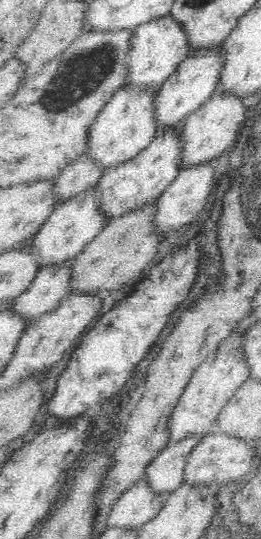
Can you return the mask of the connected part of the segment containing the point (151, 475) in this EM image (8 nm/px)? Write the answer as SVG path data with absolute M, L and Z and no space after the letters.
M186 438L170 442L168 448L146 466L145 479L154 494L165 495L177 489L183 482L183 472L188 453L196 446L198 438Z

